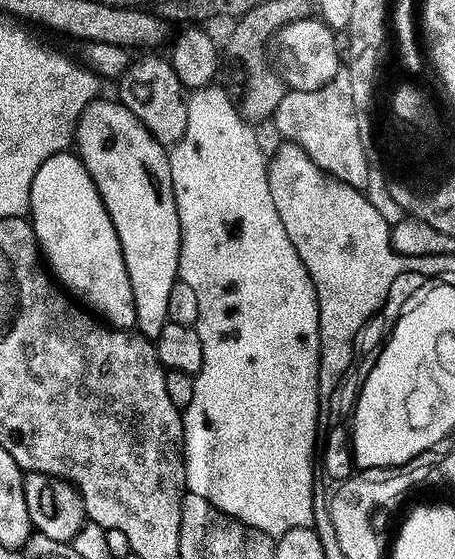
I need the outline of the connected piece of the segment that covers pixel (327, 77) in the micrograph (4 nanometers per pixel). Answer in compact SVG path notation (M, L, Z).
M319 18L290 22L274 37L274 67L285 85L294 92L313 92L335 80L342 72L342 48L336 45L337 33Z

